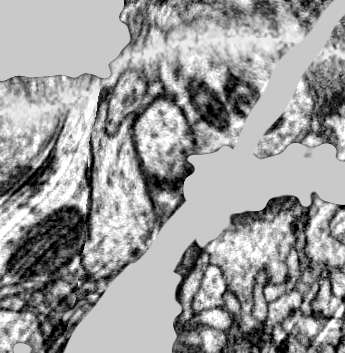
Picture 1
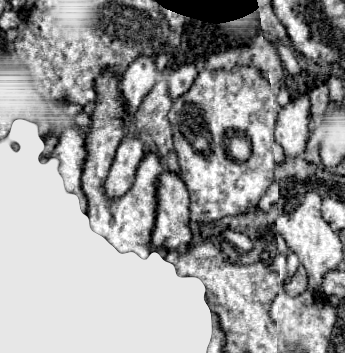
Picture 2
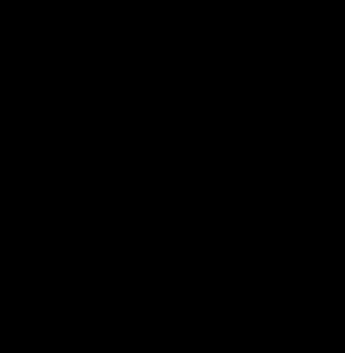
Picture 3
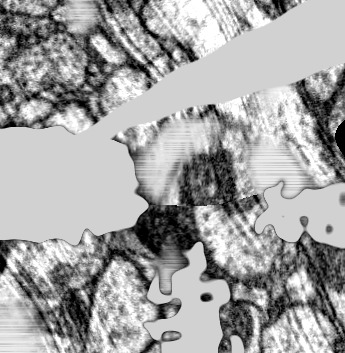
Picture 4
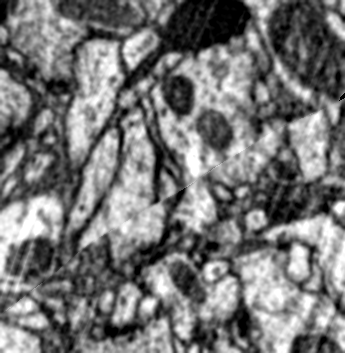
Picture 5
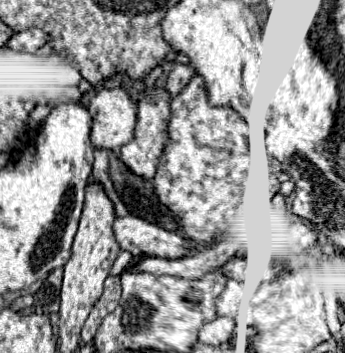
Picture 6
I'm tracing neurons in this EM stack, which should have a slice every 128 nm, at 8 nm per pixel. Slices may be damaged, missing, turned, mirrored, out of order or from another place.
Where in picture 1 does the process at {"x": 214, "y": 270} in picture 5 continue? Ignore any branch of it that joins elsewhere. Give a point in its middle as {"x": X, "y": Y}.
{"x": 213, "y": 290}

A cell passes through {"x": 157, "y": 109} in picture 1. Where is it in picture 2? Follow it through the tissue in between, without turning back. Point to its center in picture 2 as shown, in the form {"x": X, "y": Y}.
{"x": 171, "y": 230}

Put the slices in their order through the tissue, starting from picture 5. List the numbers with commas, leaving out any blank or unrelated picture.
5, 2, 1, 6, 4

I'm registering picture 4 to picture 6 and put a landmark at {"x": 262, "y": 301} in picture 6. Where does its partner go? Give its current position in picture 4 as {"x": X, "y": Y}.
{"x": 285, "y": 335}

